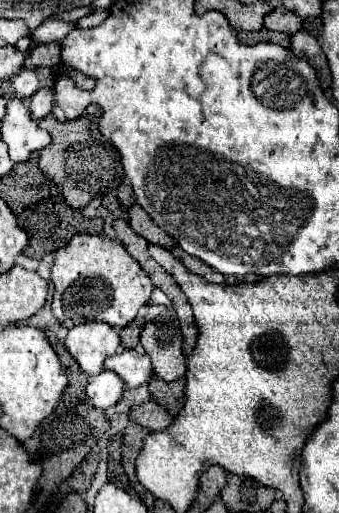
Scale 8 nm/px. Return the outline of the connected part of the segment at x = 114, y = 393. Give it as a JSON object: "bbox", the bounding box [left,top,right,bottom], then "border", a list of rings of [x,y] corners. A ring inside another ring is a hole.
{"bbox":[87,371,123,409],"border":[[[103,371],[97,377],[89,379],[87,385],[87,403],[97,409],[109,409],[123,397],[123,381],[111,373]]]}

